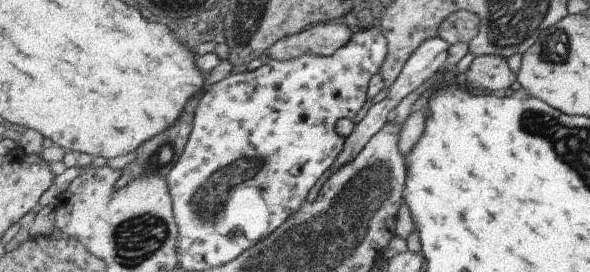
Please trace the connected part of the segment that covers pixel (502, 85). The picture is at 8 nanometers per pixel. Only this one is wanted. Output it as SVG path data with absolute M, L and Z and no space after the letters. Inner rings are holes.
M500 55L476 56L466 73L466 86L475 92L504 93L518 81L518 74L507 65L507 59Z

